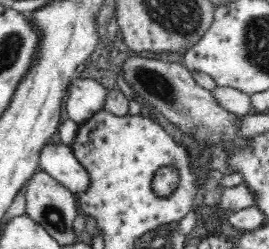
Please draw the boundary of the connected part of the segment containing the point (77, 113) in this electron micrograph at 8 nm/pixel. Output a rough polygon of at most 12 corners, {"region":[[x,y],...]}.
{"region":[[74,77],[64,110],[77,125],[104,110],[107,88]]}

